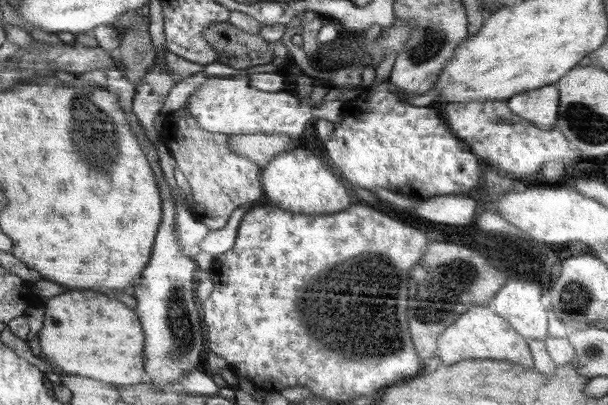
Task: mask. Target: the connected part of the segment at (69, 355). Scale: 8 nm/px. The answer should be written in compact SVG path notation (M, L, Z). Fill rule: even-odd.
M69 291L61 293L57 297L51 297L43 303L45 317L43 328L39 331L39 341L42 353L53 363L57 363L67 373L85 375L103 383L117 385L137 385L138 383L150 383L152 379L143 369L143 329L137 319L137 313L123 305L117 299L109 299L97 291Z

